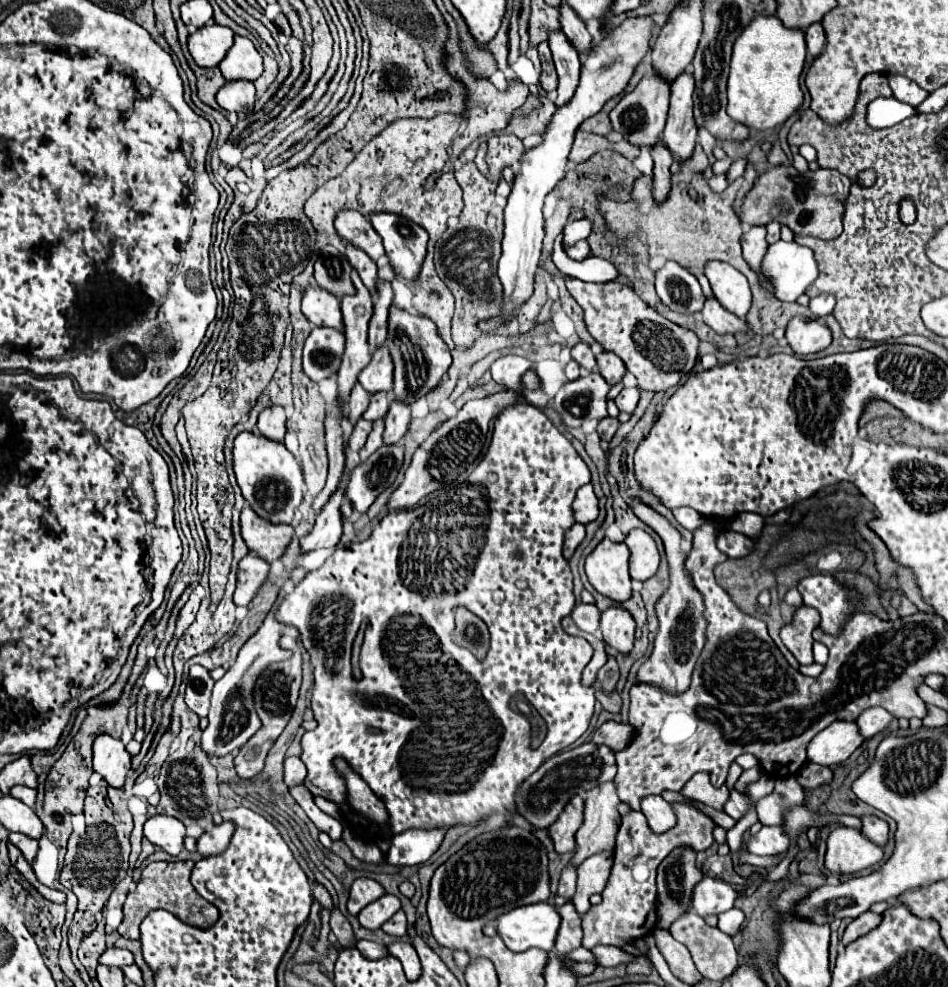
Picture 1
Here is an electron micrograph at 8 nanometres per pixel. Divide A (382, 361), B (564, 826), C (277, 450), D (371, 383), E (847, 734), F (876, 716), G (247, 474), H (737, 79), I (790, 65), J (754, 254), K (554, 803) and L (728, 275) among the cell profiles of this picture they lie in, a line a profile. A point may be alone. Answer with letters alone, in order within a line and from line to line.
A D
B
C G
E
F
H I
J
K
L

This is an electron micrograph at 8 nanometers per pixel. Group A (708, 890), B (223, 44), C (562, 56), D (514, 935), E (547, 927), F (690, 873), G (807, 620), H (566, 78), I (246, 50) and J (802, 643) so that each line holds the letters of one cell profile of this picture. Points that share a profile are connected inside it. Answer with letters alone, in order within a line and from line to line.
A
B
C H
D E
F
G J
I

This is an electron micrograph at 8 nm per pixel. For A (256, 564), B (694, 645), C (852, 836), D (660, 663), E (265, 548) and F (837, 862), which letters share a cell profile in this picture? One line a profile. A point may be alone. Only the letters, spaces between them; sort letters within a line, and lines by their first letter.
A
B D
C F
E

